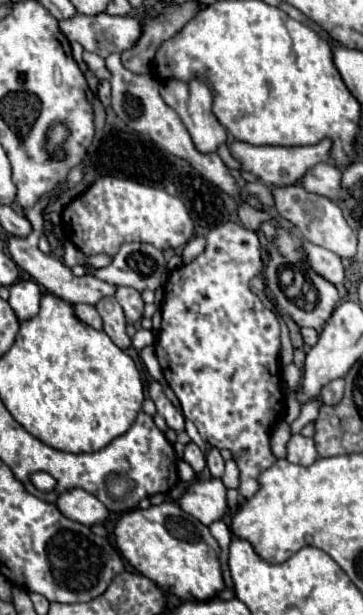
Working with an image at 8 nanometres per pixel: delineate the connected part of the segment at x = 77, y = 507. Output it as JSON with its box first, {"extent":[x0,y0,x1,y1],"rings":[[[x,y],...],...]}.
{"extent":[57,489,109,527],"rings":[[[71,489],[71,491],[61,493],[57,507],[65,517],[79,521],[87,527],[101,525],[109,517],[109,509],[95,495],[83,489]]]}

